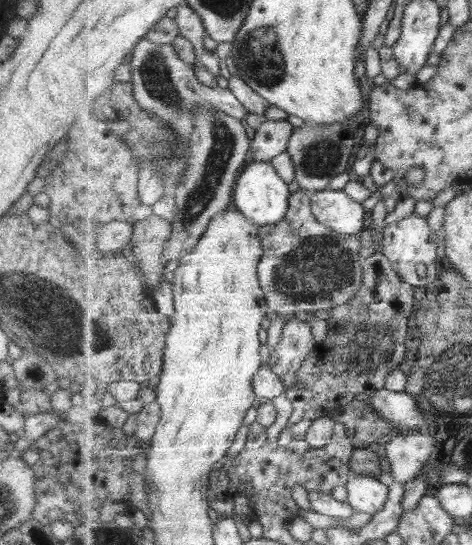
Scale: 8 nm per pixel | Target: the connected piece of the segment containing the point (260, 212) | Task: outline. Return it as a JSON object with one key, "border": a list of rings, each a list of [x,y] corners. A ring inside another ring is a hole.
{"border":[[[269,161],[253,162],[243,168],[242,175],[235,185],[235,208],[241,211],[255,225],[277,225],[287,215],[290,209],[289,185],[283,181],[281,175],[275,170],[275,166]]]}

